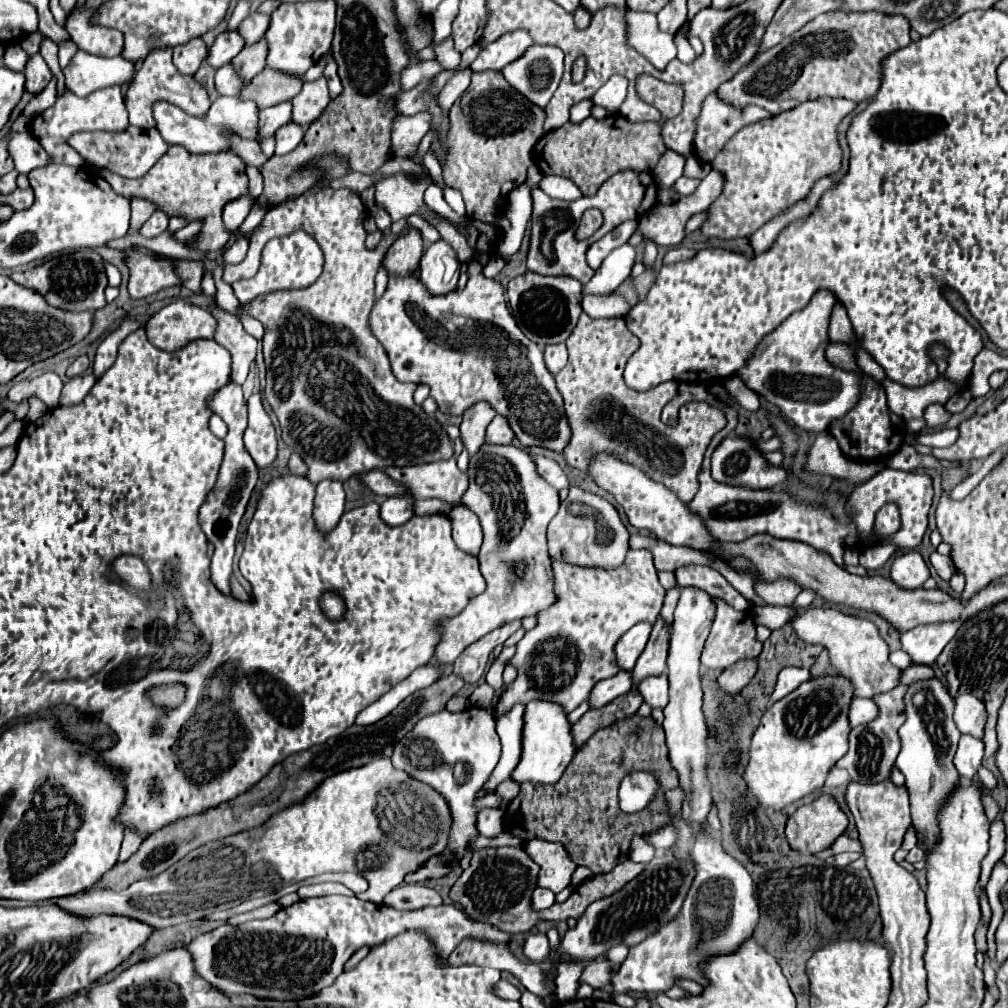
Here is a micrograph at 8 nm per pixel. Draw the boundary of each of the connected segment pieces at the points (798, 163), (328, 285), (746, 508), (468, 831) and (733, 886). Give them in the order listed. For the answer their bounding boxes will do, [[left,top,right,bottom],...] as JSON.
[[701,98,855,240],[223,188,453,484],[661,384,861,566],[391,706,521,866],[611,828,759,1000]]

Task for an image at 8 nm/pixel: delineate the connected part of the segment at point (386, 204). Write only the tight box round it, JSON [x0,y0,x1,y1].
[375,172,431,220]

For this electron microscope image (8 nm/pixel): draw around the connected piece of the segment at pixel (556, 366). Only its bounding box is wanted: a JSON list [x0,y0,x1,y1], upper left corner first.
[545,344,567,374]

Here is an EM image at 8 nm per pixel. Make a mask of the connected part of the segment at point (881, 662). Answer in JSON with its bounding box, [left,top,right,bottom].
[791,608,901,698]

